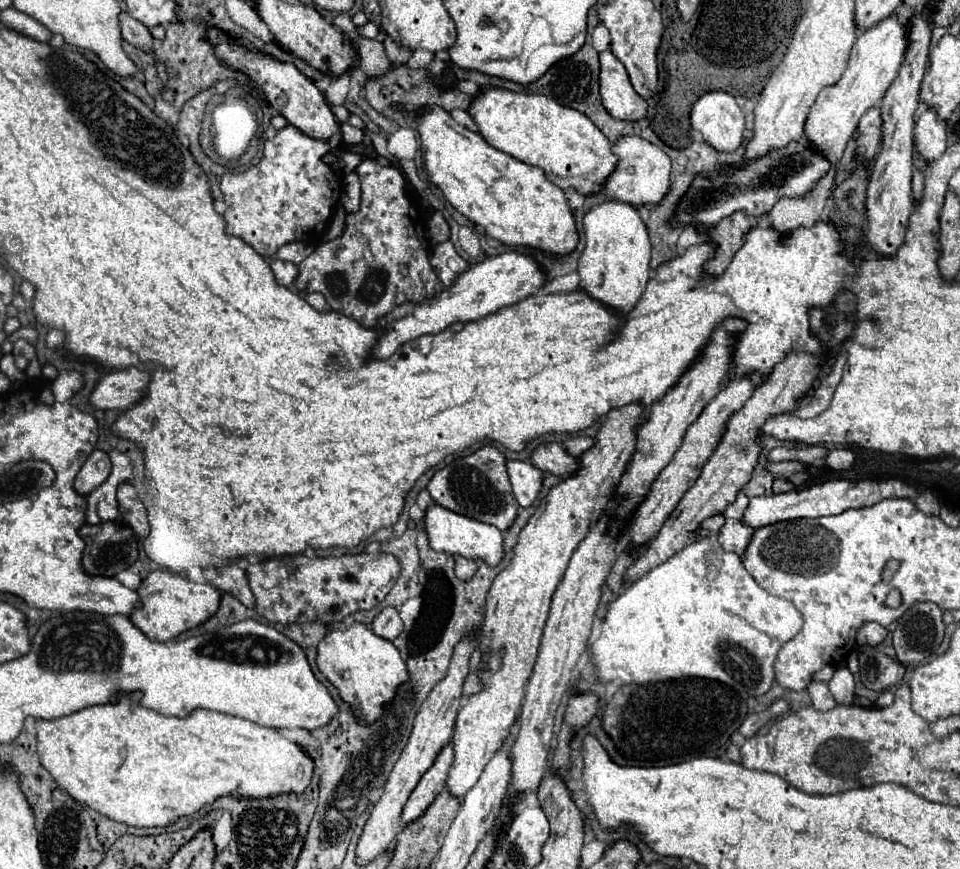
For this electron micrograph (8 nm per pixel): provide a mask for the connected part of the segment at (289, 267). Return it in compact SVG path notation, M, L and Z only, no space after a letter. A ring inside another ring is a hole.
M274 260L274 262L270 262L270 268L272 268L272 272L276 276L276 282L280 286L286 286L286 288L292 286L292 282L296 278L296 272L298 272L296 264L284 262L284 260Z

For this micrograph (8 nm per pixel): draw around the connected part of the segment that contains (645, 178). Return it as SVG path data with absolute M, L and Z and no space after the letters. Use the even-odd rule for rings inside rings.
M624 136L618 140L618 144L612 146L612 152L618 156L618 166L614 174L608 178L604 190L620 202L642 206L642 204L658 204L666 198L670 192L670 158L652 142L640 138L640 136Z

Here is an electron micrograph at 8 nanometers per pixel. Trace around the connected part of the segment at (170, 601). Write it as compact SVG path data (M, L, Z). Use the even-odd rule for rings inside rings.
M168 570L150 572L142 580L136 594L140 596L140 606L136 606L128 618L150 640L160 640L160 642L174 640L186 630L206 622L218 610L220 604L220 590L216 590L214 586L196 584Z

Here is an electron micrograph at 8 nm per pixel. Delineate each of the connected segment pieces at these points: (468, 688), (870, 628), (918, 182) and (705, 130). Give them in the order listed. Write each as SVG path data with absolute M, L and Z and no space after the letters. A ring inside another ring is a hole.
M470 670L466 682L464 682L464 696L470 696L472 692L478 692L480 690L480 680L478 680L478 674L476 670Z
M866 622L866 624L858 630L858 640L862 640L864 644L878 646L884 638L886 638L886 628L880 626L880 624L876 624L876 622Z
M914 168L914 172L912 172L912 196L914 196L916 204L922 202L922 190L924 190L924 176Z
M706 92L692 106L690 124L718 152L734 152L744 140L744 112L726 92Z

